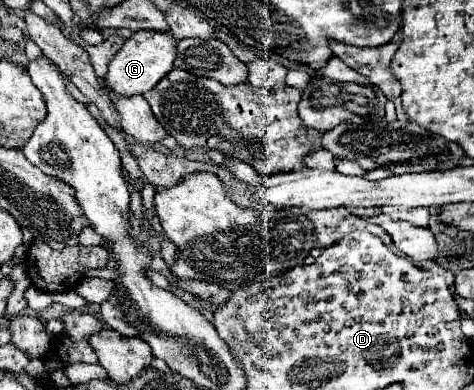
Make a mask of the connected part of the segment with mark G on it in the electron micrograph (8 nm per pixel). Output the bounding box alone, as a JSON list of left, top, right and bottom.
[104,31,176,97]

